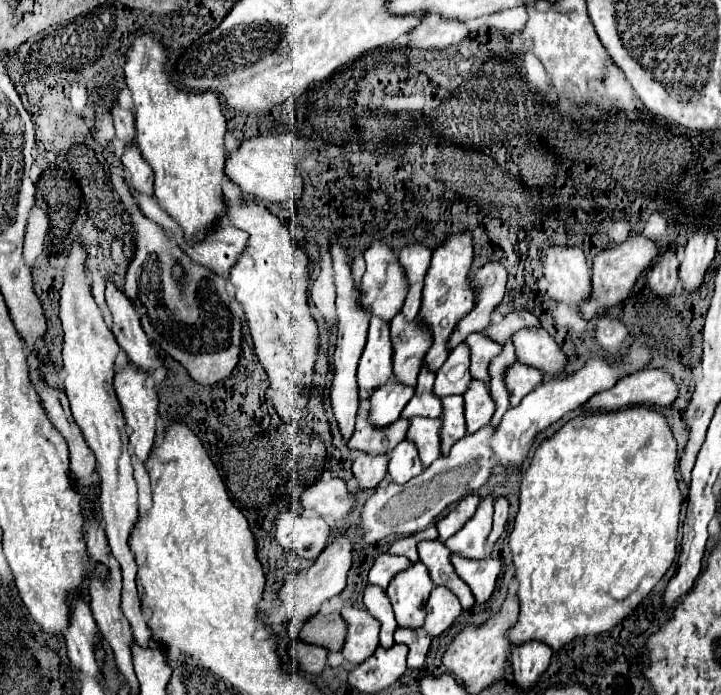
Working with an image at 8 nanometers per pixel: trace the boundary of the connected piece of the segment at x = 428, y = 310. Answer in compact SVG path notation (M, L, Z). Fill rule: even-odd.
M457 234L457 236L449 236L435 252L433 252L433 260L431 266L427 270L425 276L425 288L423 288L423 302L421 302L421 310L419 310L419 322L423 322L427 328L431 328L431 348L425 354L423 366L431 368L431 372L435 372L449 356L447 352L447 338L453 332L453 328L457 326L457 322L471 312L471 308L475 306L475 288L469 282L469 270L471 270L471 262L473 262L473 244L471 244L471 234Z

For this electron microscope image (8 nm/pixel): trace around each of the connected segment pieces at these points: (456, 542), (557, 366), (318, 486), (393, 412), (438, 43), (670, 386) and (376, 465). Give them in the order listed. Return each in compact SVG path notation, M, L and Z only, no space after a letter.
M487 494L485 498L481 498L475 516L455 536L447 538L445 546L463 558L485 558L485 540L491 532L491 516L493 498L491 494Z
M523 328L511 336L517 360L549 376L557 376L567 364L567 356L551 334L543 328Z
M319 478L297 494L293 502L303 510L311 510L319 516L331 516L335 520L345 518L353 508L353 498L341 478Z
M395 380L377 388L369 398L369 424L373 428L391 426L399 418L401 410L407 406L411 396L413 388L403 386Z
M427 14L419 28L415 28L407 36L411 38L411 44L417 48L445 48L467 38L469 28L459 20L447 20L443 16Z
M661 368L637 372L619 380L611 390L595 394L583 408L593 412L621 410L627 406L669 406L675 402L679 390L673 376Z
M361 452L353 462L353 476L357 478L357 488L359 490L377 488L377 484L387 474L387 462L389 462L389 454L371 456Z

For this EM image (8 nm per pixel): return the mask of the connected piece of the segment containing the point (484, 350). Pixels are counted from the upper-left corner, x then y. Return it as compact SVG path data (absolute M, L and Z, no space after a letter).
M473 332L465 338L467 346L471 348L471 376L475 380L483 380L485 384L489 382L489 374L487 374L487 366L491 362L493 356L497 356L501 352L501 344L481 336L479 332Z

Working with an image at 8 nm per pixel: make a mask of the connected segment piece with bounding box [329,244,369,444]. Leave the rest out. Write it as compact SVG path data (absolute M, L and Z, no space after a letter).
M339 244L331 246L331 258L333 258L333 270L335 270L335 288L337 288L337 320L339 320L339 330L337 330L337 348L333 354L333 384L329 388L329 400L331 408L339 426L339 432L343 436L343 442L347 444L349 438L353 436L355 430L355 416L357 416L357 406L359 406L359 396L357 396L357 364L365 348L367 340L367 328L369 328L369 318L367 312L359 306L357 302L357 286L351 276L351 266L347 260L347 250Z

